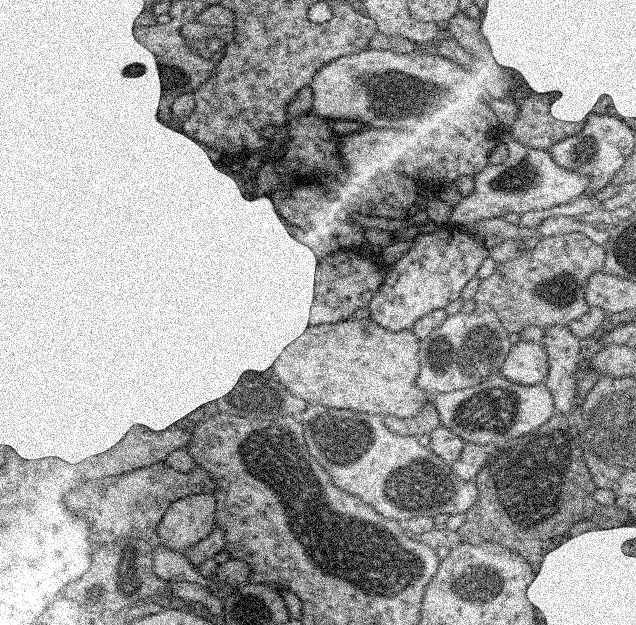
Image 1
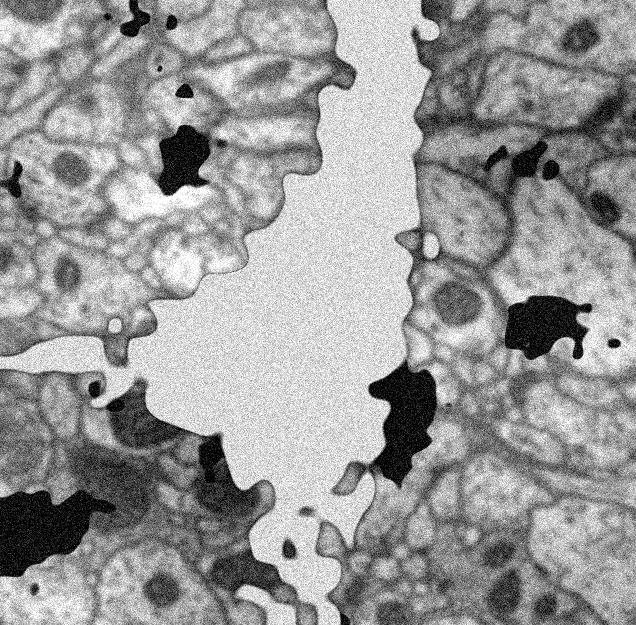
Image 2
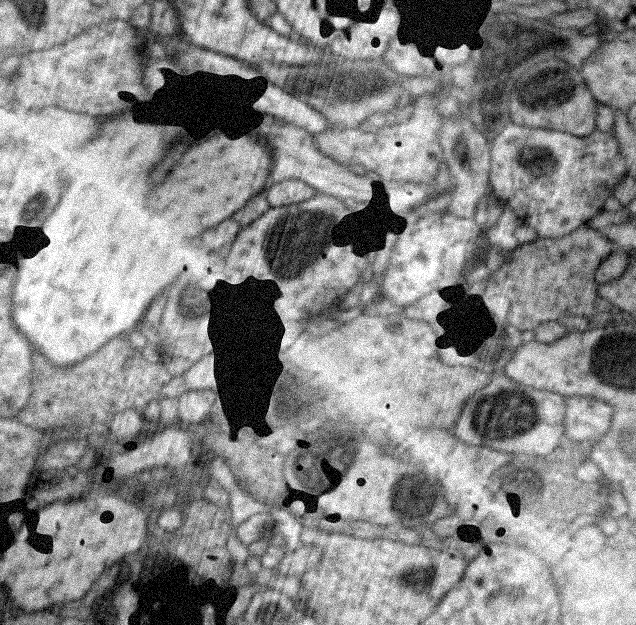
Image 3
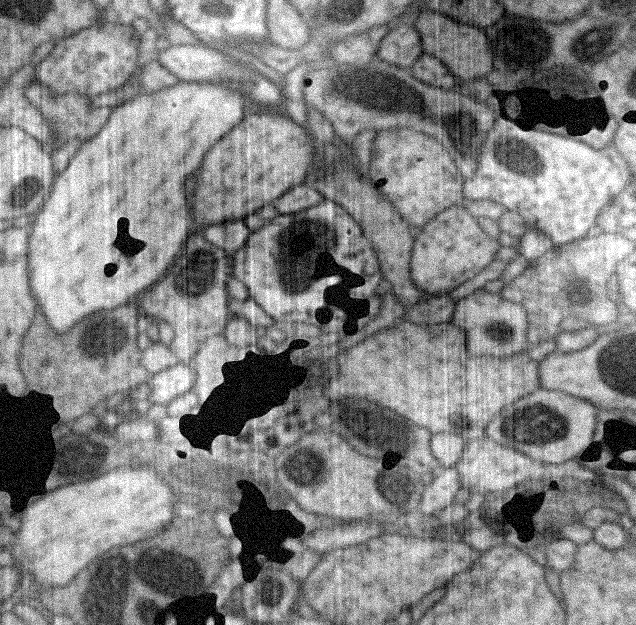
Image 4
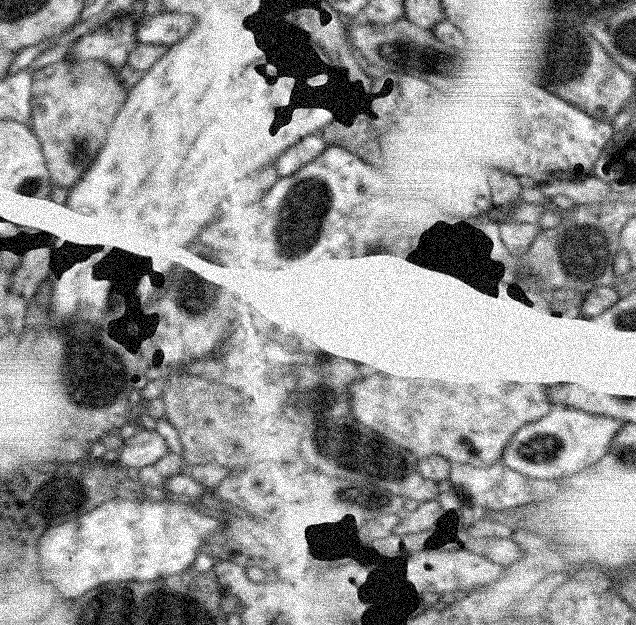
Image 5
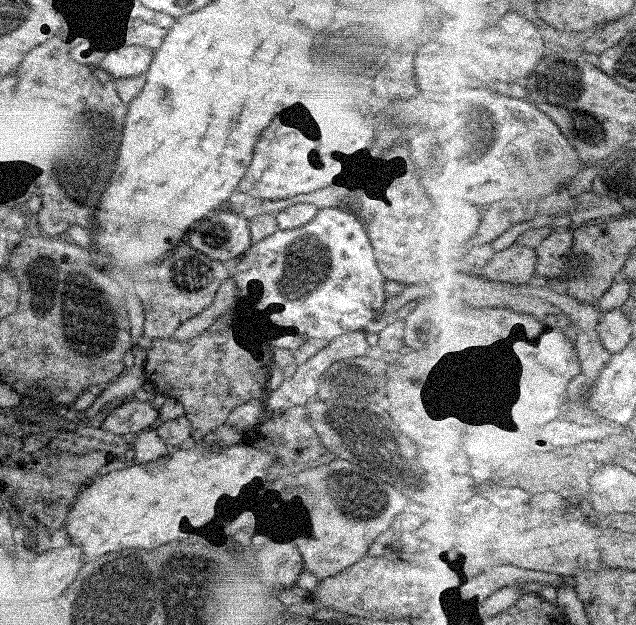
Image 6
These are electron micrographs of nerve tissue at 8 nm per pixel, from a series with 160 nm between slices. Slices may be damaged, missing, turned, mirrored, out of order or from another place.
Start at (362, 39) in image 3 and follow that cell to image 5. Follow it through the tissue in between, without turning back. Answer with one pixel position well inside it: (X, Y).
(421, 4)

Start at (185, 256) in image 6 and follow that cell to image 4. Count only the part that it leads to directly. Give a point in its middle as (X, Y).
(193, 299)

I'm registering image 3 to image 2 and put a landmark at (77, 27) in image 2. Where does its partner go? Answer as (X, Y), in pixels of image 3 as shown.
(549, 20)

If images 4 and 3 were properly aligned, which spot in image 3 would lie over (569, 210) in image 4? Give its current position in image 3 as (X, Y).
(560, 203)

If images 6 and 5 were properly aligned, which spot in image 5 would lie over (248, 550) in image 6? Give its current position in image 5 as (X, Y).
(243, 589)

